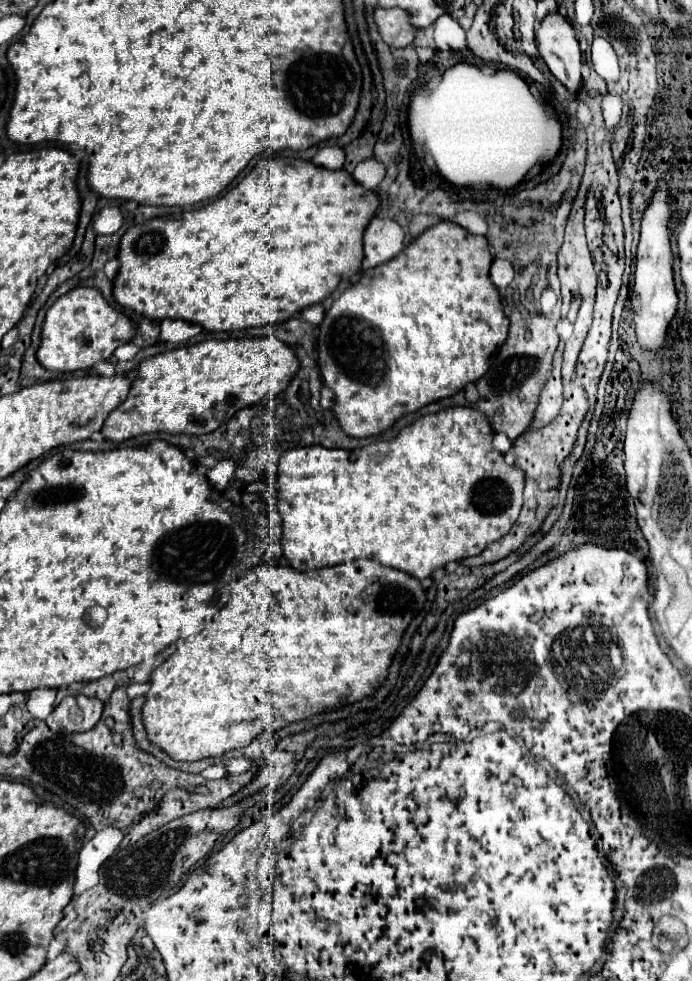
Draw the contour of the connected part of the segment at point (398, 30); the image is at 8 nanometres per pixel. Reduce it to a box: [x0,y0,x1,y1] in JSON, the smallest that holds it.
[374,8,414,48]

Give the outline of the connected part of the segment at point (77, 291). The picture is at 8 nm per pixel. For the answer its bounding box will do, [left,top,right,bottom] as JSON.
[36,286,136,372]

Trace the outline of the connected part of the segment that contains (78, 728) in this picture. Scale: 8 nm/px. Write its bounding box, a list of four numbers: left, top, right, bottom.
[46,696,102,732]

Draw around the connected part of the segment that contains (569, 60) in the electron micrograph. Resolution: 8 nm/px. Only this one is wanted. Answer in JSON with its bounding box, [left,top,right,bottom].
[536,12,582,94]

